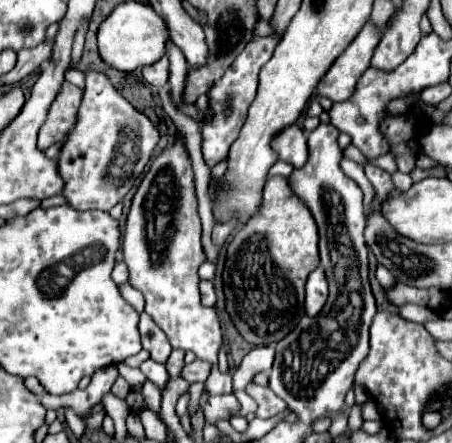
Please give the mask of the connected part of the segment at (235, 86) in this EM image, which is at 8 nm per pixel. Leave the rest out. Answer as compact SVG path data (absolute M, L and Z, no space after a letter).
M254 37L250 41L250 45L246 45L246 49L234 59L234 63L226 69L224 77L218 79L210 91L208 91L208 97L210 97L210 107L214 109L214 121L212 121L212 131L210 131L210 123L204 123L202 125L202 153L204 153L204 159L210 167L214 167L220 159L224 159L228 155L228 149L230 145L234 143L234 139L238 137L242 125L244 125L244 119L246 119L246 113L248 113L248 107L250 103L254 101L254 95L256 95L256 87L258 87L258 73L262 69L262 65L272 57L272 51L276 47L276 39L274 37Z

